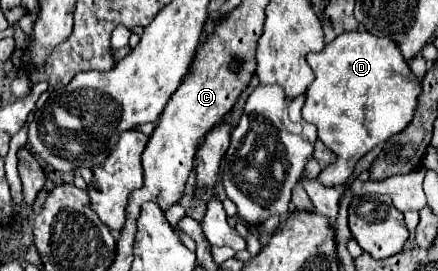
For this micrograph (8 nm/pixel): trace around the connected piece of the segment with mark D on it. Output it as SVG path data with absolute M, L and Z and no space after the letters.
M348 31L348 33L338 35L322 51L310 53L308 65L312 67L316 77L310 85L310 91L306 91L306 103L302 107L302 117L308 123L314 123L318 127L318 139L336 155L336 161L324 167L322 173L318 175L318 179L324 185L334 187L334 185L346 183L346 179L354 171L356 161L364 153L368 153L378 143L406 129L406 125L412 121L416 107L418 107L420 81L410 71L408 61L402 57L394 41L390 41L388 37L376 37L368 31Z

